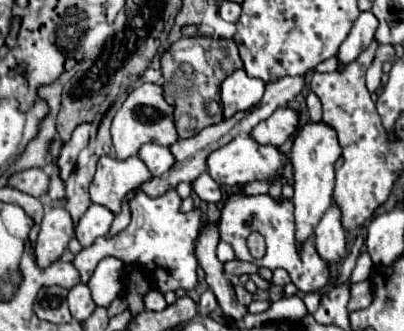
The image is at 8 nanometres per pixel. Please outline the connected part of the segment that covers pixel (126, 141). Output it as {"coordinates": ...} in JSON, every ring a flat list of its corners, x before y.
{"coordinates":[[144,83,128,95,124,105,116,113,110,131,118,159,128,159,132,155,138,155,138,149,144,143,158,143,170,147,172,143,178,141,178,133,174,127,174,107,166,103,162,87,156,83]]}

